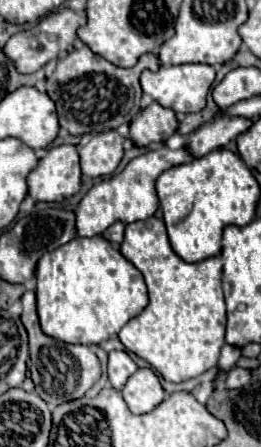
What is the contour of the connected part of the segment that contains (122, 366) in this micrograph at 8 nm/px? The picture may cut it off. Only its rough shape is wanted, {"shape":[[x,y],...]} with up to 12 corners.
{"shape":[[109,352],[109,382],[121,390],[137,366],[127,352]]}

